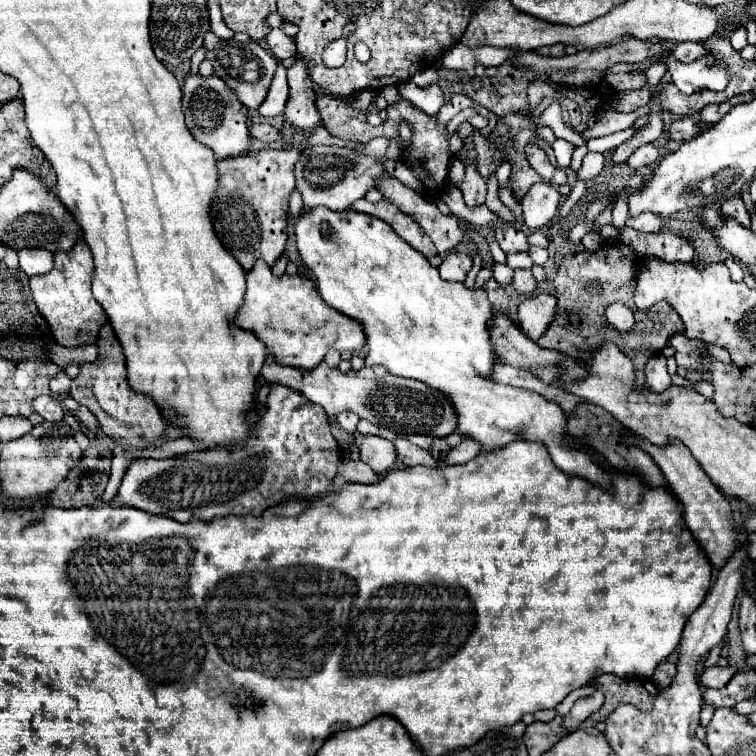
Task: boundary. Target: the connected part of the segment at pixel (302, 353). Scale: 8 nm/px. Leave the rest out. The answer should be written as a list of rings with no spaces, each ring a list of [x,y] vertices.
[[[256,261],[254,269],[246,273],[246,295],[244,303],[238,309],[234,323],[250,333],[254,333],[282,365],[312,369],[318,365],[326,351],[336,347],[338,351],[360,351],[366,343],[362,327],[358,321],[350,321],[346,315],[330,309],[318,297],[312,279],[302,275],[282,275],[276,277],[264,261]]]

